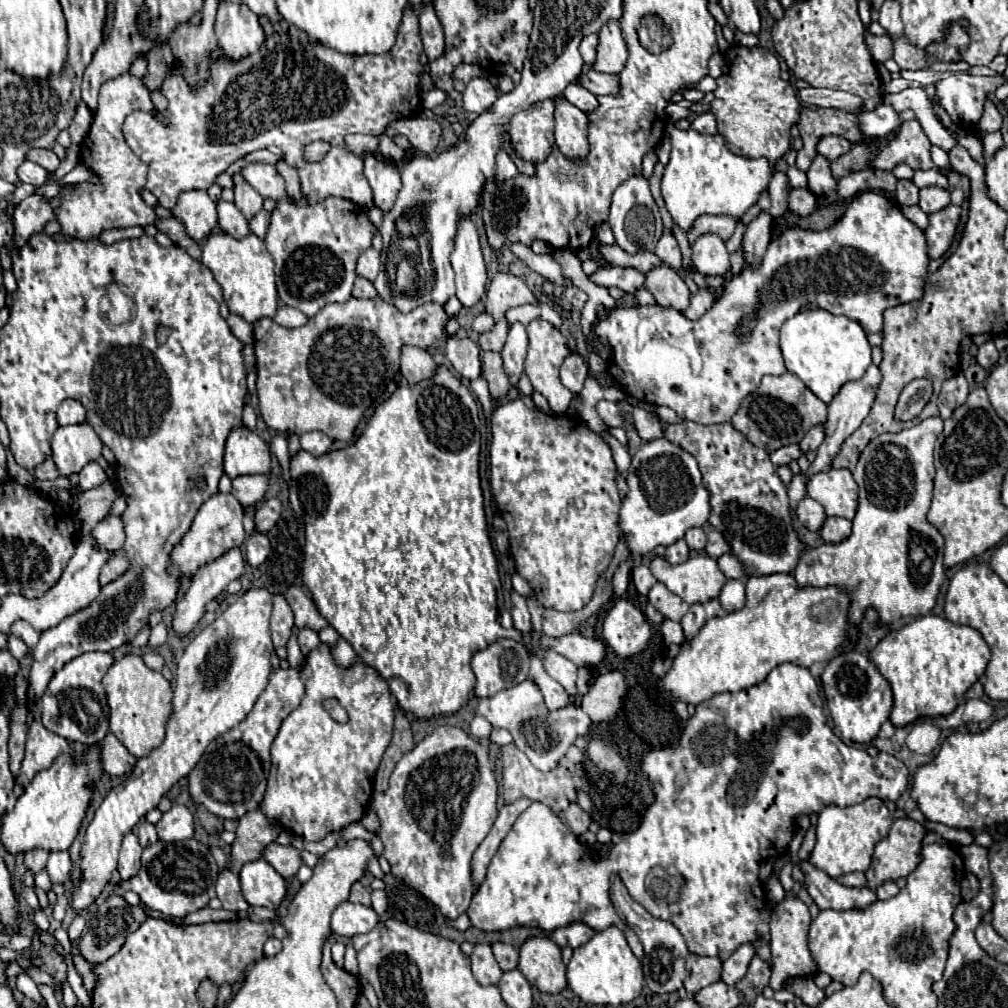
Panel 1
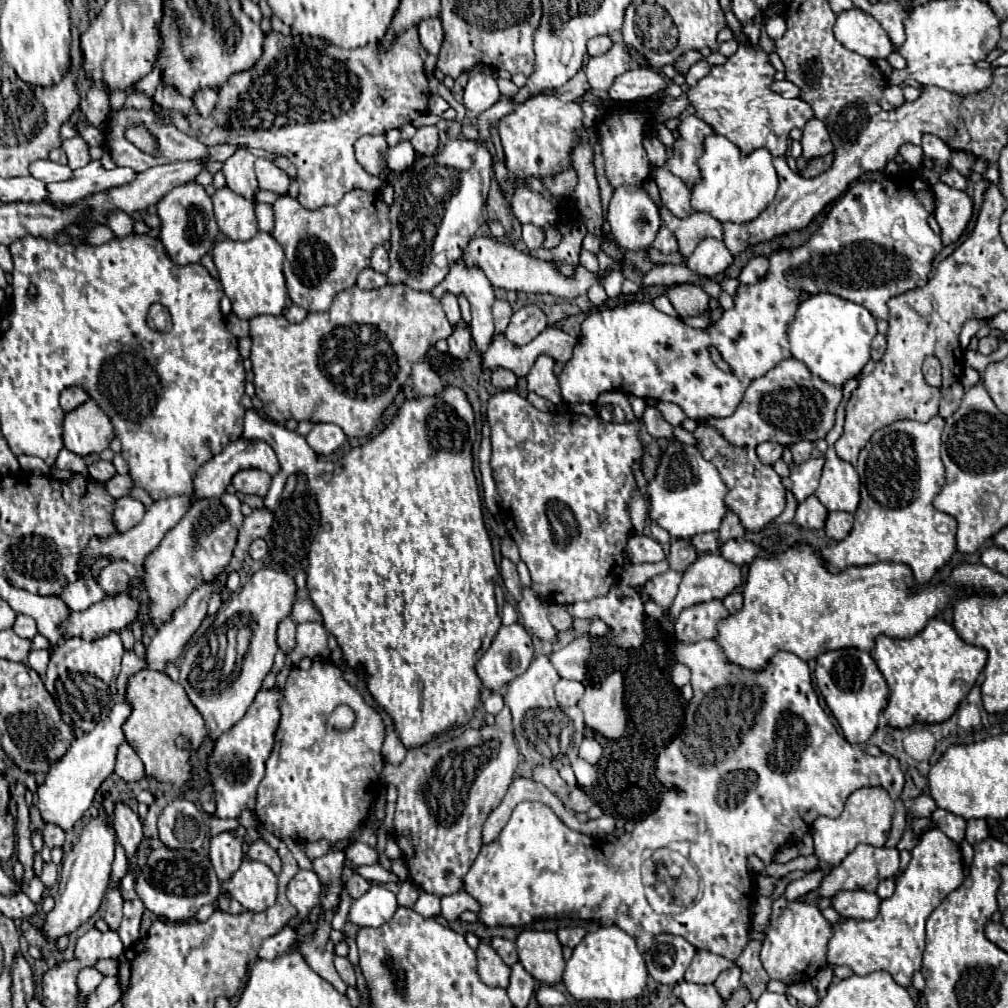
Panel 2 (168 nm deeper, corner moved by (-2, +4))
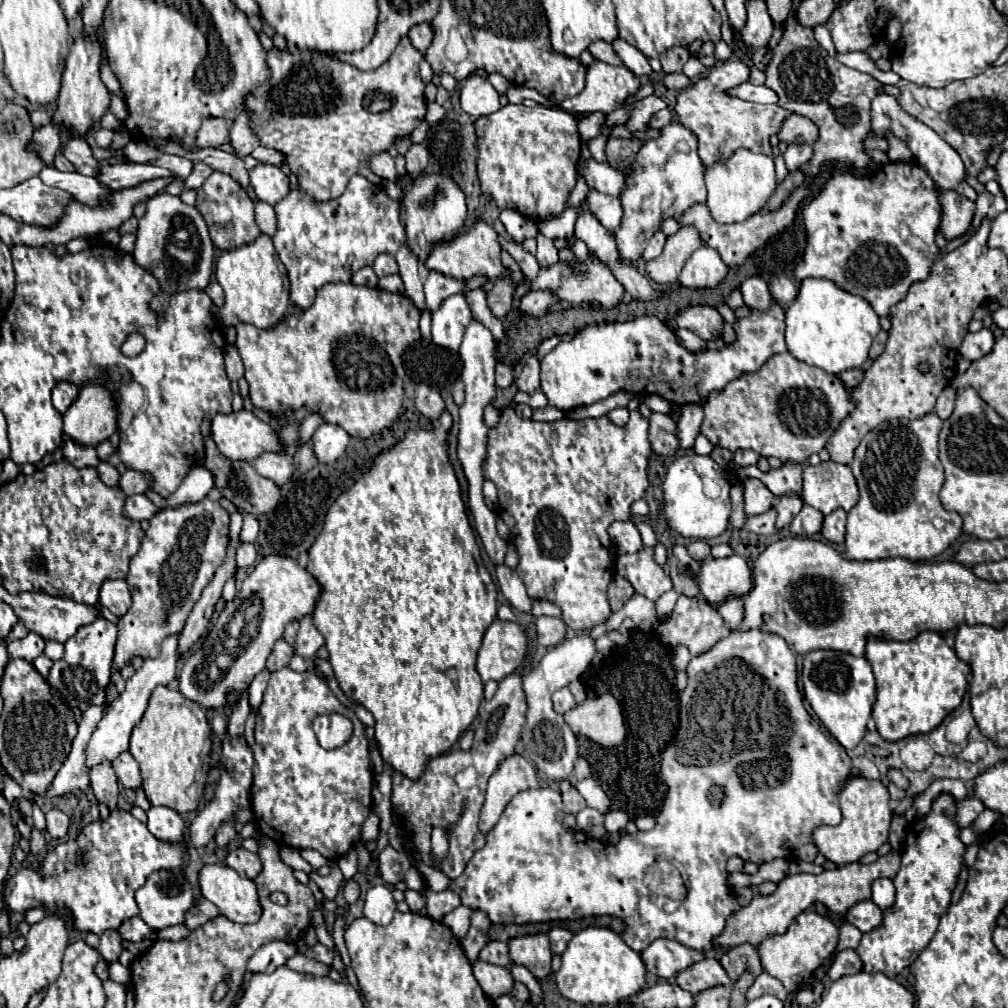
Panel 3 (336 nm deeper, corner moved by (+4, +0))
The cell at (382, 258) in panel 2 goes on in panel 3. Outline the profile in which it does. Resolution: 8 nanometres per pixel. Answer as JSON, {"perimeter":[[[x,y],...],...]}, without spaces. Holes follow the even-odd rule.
{"perimeter":[[[378,254],[372,268],[378,274],[378,278],[382,278],[386,274],[396,274],[398,272],[398,266],[396,266],[396,260],[394,260],[392,254]]]}

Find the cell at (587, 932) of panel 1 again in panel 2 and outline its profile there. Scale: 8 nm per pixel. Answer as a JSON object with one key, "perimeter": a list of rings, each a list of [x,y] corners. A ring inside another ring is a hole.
{"perimeter":[[[560,928],[558,930],[558,940],[562,946],[578,946],[578,942],[582,942],[582,938],[586,936],[586,930],[584,928]]]}

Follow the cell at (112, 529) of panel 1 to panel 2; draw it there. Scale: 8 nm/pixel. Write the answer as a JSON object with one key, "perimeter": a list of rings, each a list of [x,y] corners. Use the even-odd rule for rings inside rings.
{"perimeter":[[[124,496],[116,500],[116,510],[114,510],[114,524],[118,526],[118,530],[126,532],[132,526],[136,526],[146,514],[146,506],[142,502],[138,502],[132,496]]]}

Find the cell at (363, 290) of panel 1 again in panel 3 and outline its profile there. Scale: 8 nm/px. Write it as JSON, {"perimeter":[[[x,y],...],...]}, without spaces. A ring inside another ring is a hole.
{"perimeter":[[[370,266],[358,270],[352,278],[352,284],[356,286],[368,286],[368,288],[376,288],[378,286],[378,276],[374,274],[374,270]]]}

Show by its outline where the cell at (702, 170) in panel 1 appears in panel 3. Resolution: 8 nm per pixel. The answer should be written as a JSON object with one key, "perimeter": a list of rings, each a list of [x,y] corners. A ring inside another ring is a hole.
{"perimeter":[[[740,148],[730,158],[708,166],[704,172],[704,180],[708,188],[706,206],[718,224],[744,222],[748,216],[764,208],[764,204],[768,202],[768,198],[772,196],[776,188],[776,174],[774,174],[772,158],[762,152],[750,152],[746,148]]]}

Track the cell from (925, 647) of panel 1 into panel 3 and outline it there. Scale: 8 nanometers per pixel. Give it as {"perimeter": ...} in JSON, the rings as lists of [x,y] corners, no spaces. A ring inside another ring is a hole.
{"perimeter":[[[920,632],[914,640],[892,642],[870,638],[866,660],[876,676],[876,702],[872,718],[884,740],[896,742],[912,734],[932,732],[948,712],[960,706],[970,676],[970,664],[960,660],[938,632]]]}

